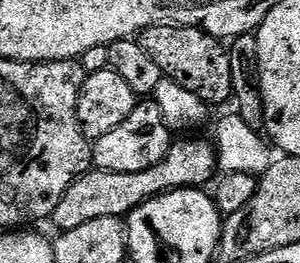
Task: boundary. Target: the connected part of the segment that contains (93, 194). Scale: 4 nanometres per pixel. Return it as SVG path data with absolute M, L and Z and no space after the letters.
M208 138L174 142L163 157L163 161L159 161L159 165L143 173L128 175L90 169L87 174L81 175L73 182L67 193L63 193L51 217L51 223L57 226L58 232L62 232L79 229L79 225L87 225L87 221L95 221L95 217L125 217L148 199L153 199L164 192L178 191L181 187L204 188L214 182L218 171L217 148Z

